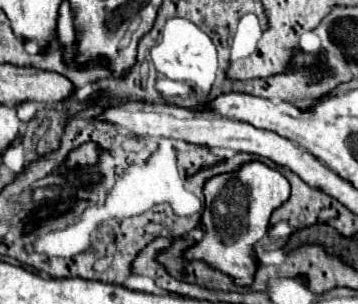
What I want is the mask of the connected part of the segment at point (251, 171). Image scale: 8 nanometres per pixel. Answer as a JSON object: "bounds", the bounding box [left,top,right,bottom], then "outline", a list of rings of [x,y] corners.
{"bounds":[183,160,289,286],"outline":[[[259,160],[241,164],[239,170],[211,176],[205,186],[205,210],[201,214],[203,238],[183,252],[185,262],[201,260],[229,276],[237,286],[251,286],[257,270],[255,246],[269,232],[271,214],[289,200],[289,180]]]}

